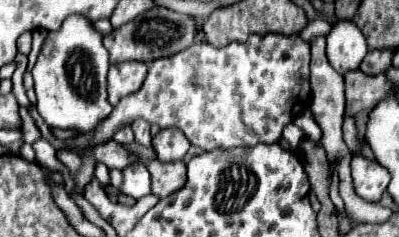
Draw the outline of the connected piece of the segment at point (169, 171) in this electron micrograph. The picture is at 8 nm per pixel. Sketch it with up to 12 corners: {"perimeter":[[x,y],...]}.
{"perimeter":[[185,162],[147,164],[151,194],[165,198],[187,178]]}

